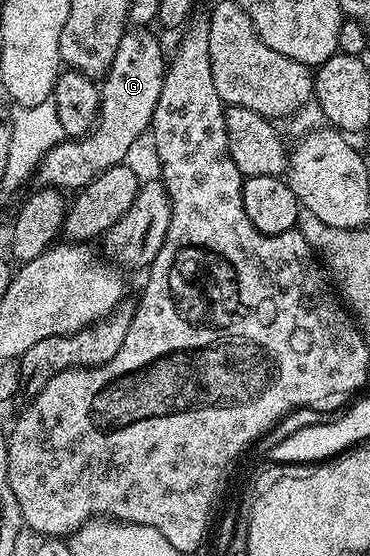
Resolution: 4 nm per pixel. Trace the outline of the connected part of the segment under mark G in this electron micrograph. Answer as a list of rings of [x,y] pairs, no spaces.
[[[145,27],[130,28],[119,39],[115,59],[111,59],[109,72],[99,85],[101,108],[92,129],[80,139],[65,139],[45,155],[35,172],[36,184],[62,191],[76,191],[94,181],[103,171],[122,164],[141,136],[150,132],[155,115],[155,103],[159,103],[159,91],[163,91],[163,79],[167,68],[166,54],[161,54],[157,37]]]

